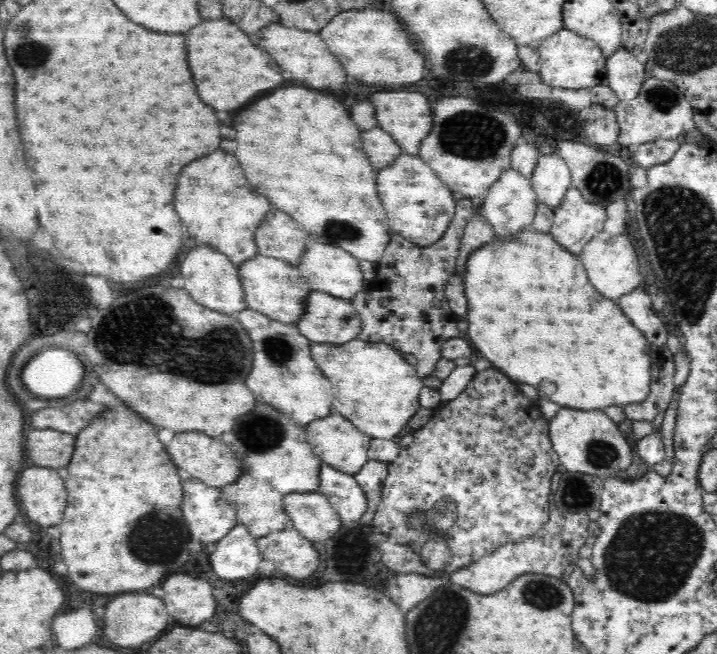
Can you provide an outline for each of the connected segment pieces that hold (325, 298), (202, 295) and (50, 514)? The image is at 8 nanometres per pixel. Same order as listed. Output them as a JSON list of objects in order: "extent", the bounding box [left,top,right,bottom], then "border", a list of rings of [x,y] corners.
[{"extent":[296,290,361,344],"border":[[[311,290],[296,327],[311,343],[344,344],[359,338],[361,320],[350,300]]]},{"extent":[180,245,247,315],"border":[[[210,245],[193,246],[188,250],[186,258],[180,262],[180,274],[184,278],[183,288],[201,305],[228,315],[236,315],[247,308],[236,266],[225,254]]]},{"extent":[16,468,64,526],"border":[[[24,468],[16,480],[20,510],[40,526],[60,524],[64,512],[64,484],[52,468]]]}]

